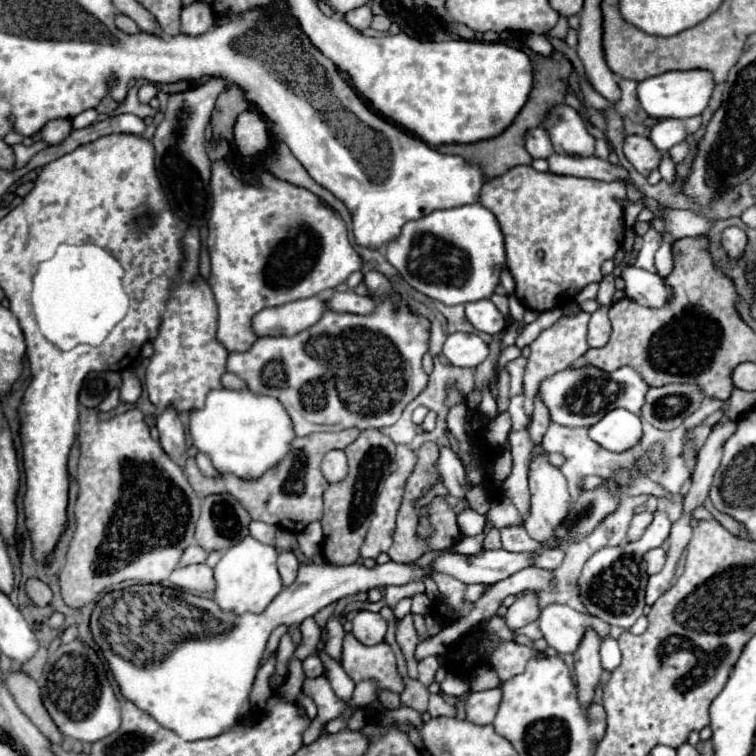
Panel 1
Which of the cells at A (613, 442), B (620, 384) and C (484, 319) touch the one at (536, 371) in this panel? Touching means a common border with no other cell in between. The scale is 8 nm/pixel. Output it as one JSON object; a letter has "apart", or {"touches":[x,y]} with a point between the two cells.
{"A":"apart","B":{"touches":[552,374]},"C":"apart"}

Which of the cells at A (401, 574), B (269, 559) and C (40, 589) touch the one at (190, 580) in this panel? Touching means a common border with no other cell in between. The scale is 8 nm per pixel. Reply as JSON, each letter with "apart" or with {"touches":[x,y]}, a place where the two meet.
{"A":{"touches":[189,591]},"B":{"touches":[214,580]},"C":"apart"}

